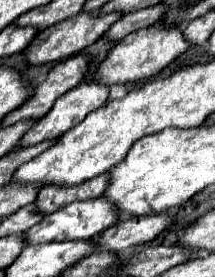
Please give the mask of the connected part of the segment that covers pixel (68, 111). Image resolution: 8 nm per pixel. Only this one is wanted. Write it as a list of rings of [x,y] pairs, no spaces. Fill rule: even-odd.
[[[90,81],[80,83],[66,95],[62,95],[54,107],[48,111],[46,117],[42,117],[20,141],[20,147],[26,147],[30,143],[40,143],[46,139],[62,137],[66,131],[76,127],[86,119],[88,113],[94,109],[100,109],[108,101],[110,89],[102,83]]]

